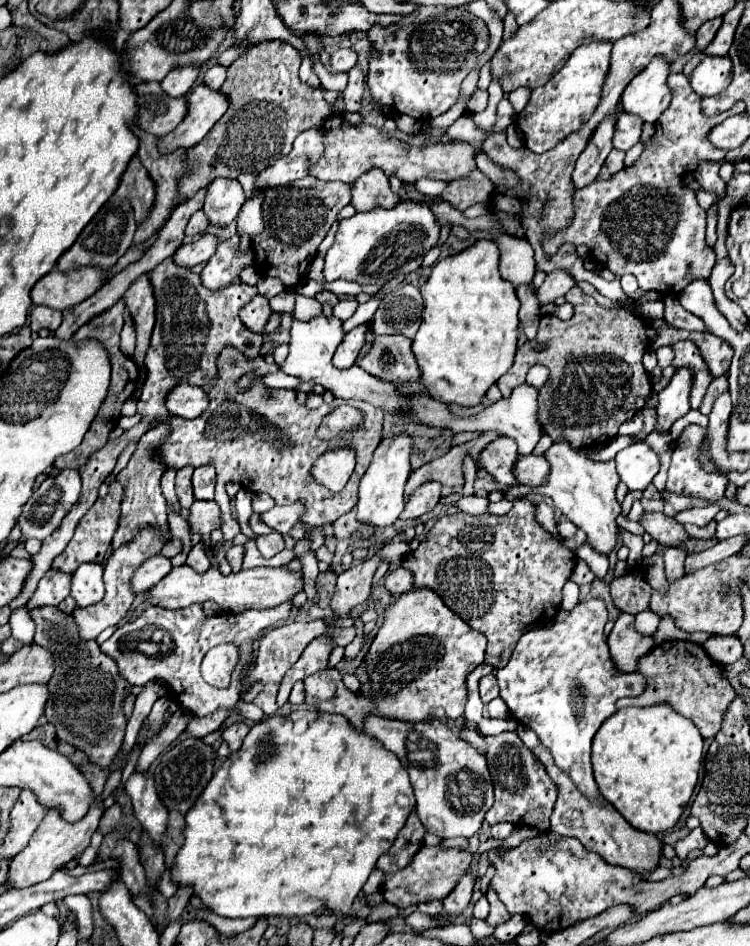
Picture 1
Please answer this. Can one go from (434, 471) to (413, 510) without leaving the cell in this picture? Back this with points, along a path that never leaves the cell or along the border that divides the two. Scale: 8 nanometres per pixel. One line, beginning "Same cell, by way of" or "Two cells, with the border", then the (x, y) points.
Two cells, with the border (406, 501), (409, 499), (409, 496), (418, 487), (421, 487), (424, 483), (429, 483), (430, 481), (437, 481), (438, 483), (441, 483), (443, 486)

